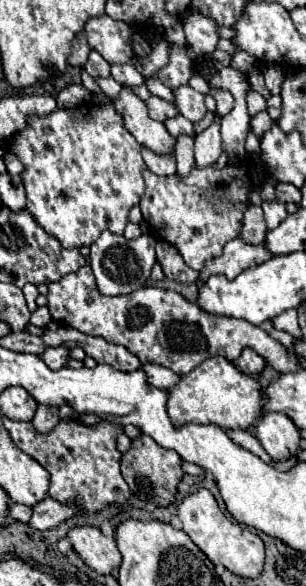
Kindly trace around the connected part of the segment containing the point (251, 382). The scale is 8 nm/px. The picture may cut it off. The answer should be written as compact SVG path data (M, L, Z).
M213 356L201 362L193 372L181 378L181 382L169 390L167 412L175 426L195 422L195 424L217 424L225 430L241 428L247 430L259 416L265 404L265 392L259 376L243 374L233 362L223 356Z

